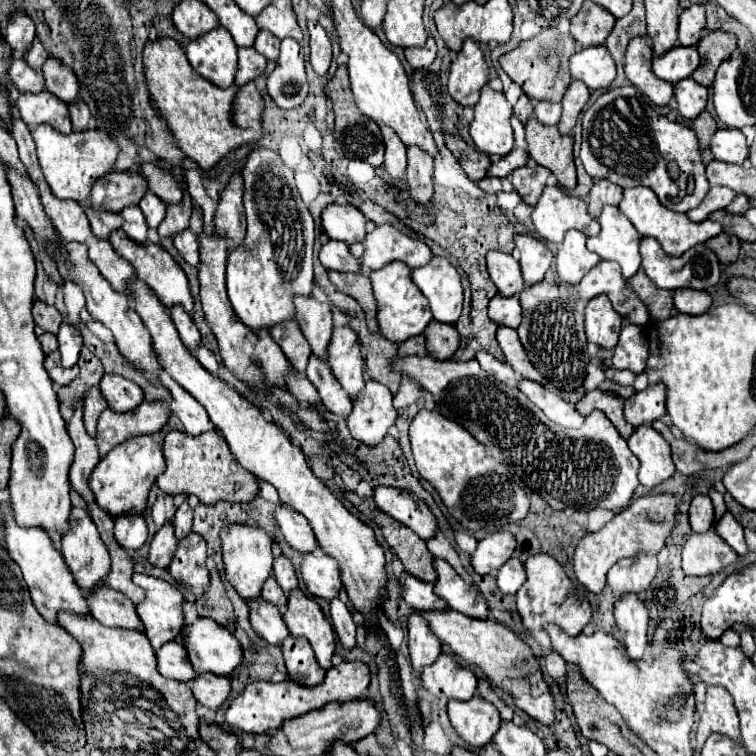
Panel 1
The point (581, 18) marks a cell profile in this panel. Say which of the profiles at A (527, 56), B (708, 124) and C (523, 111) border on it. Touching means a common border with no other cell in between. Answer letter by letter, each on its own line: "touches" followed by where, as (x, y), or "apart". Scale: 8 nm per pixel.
A: touches (574, 40)
B: apart
C: apart

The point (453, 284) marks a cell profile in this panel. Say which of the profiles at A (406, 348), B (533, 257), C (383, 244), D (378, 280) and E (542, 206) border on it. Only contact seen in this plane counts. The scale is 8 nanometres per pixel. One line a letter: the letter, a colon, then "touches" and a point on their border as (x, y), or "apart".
A: apart
B: apart
C: touches (423, 264)
D: touches (422, 294)
E: apart

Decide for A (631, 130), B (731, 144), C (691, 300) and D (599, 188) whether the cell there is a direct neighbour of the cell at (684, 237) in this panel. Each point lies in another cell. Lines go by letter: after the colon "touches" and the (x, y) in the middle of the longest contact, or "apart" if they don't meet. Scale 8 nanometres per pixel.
A: touches (656, 196)
B: apart
C: apart
D: touches (621, 198)

